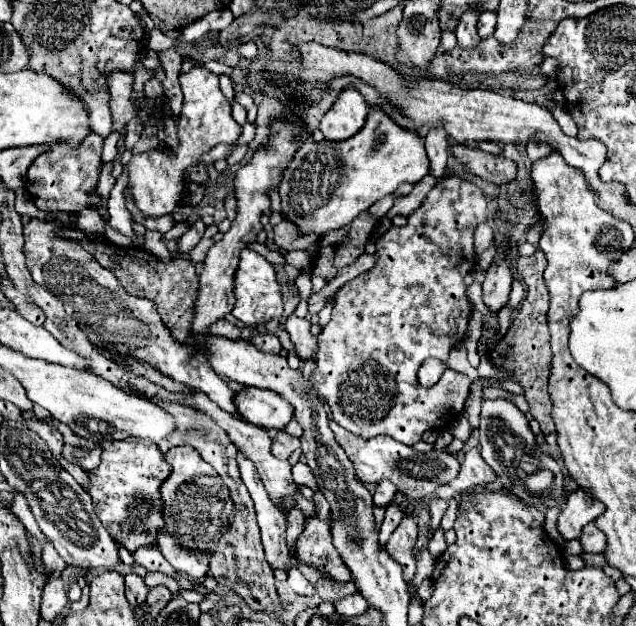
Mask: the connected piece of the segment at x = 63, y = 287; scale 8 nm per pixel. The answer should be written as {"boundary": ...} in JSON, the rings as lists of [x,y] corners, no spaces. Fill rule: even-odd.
{"boundary":[[[25,222],[23,236],[27,266],[33,280],[43,284],[63,302],[65,312],[77,320],[79,328],[87,334],[87,338],[97,348],[109,348],[117,350],[119,354],[135,356],[161,370],[175,382],[205,392],[219,408],[241,418],[233,402],[233,390],[209,366],[209,360],[203,354],[193,354],[193,350],[189,350],[189,344],[175,342],[175,338],[167,332],[167,326],[161,322],[153,302],[127,294],[127,290],[117,282],[117,278],[109,270],[105,270],[89,252],[85,252],[75,240],[59,238],[57,232],[61,228],[63,226],[59,222]]]}

